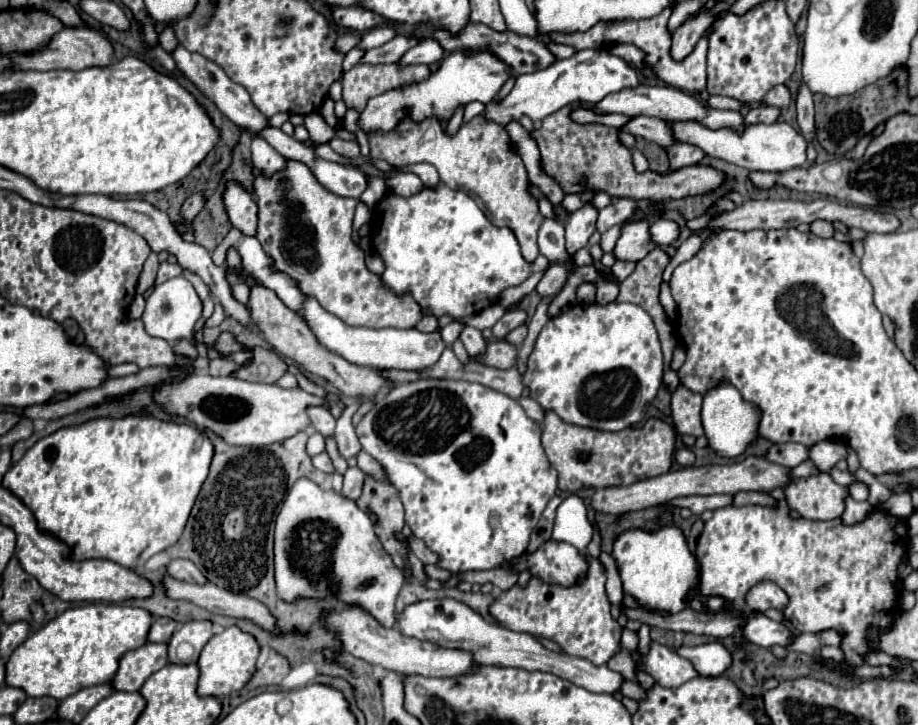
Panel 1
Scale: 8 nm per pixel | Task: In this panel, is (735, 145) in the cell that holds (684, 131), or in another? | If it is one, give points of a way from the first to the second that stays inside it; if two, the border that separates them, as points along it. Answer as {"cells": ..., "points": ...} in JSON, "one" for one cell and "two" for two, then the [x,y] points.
{"cells":"one","points":[[710,138]]}

